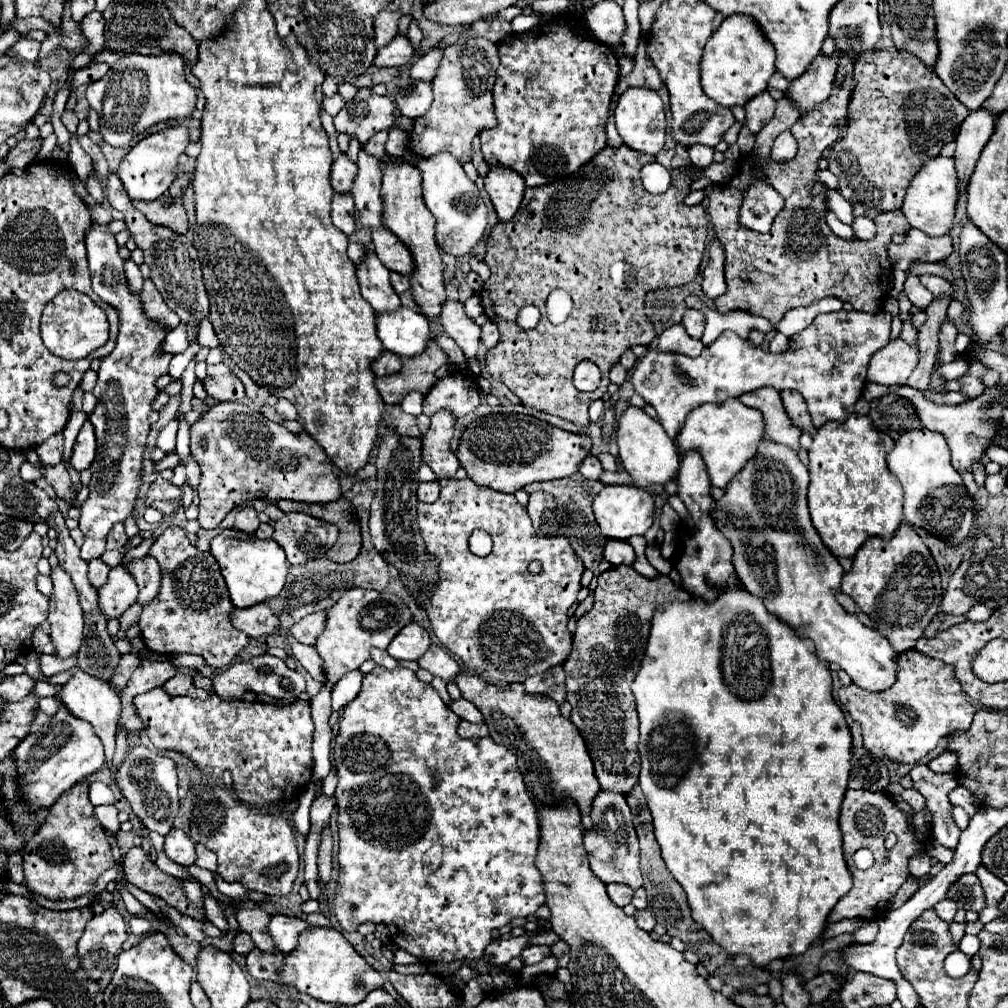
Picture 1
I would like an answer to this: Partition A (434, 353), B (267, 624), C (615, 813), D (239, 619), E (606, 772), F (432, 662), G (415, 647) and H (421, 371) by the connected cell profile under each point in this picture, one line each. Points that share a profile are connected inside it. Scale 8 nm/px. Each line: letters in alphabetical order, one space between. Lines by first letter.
A H
B D
C
E
F
G

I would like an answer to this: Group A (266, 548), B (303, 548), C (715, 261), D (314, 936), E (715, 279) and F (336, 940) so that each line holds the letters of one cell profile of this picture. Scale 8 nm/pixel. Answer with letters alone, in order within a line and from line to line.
A
B
C E
D F

